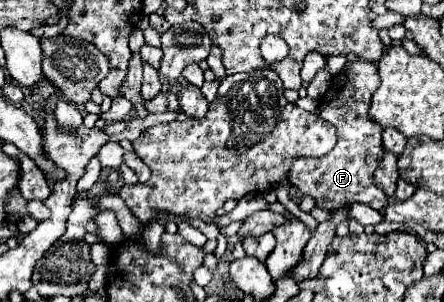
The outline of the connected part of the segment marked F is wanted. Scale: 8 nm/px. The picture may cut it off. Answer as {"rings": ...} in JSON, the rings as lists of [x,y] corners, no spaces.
{"rings":[[[368,60],[346,62],[346,66],[332,78],[330,88],[320,100],[320,116],[336,126],[338,142],[336,146],[318,160],[296,158],[290,166],[288,178],[290,184],[300,192],[314,196],[316,206],[324,210],[338,210],[342,206],[350,206],[354,202],[362,202],[380,210],[388,204],[388,198],[376,184],[372,182],[372,174],[380,164],[384,154],[382,148],[382,128],[370,122],[368,118],[368,102],[380,84],[378,68]]]}

